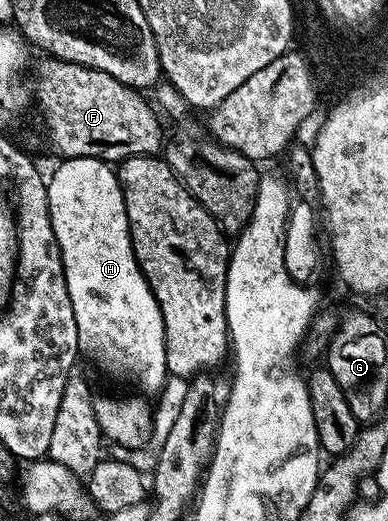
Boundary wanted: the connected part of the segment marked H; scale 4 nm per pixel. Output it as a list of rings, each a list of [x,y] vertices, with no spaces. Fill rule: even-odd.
[[[67,158],[58,161],[57,171],[48,175],[51,225],[62,254],[67,293],[78,328],[78,348],[105,374],[134,382],[145,390],[157,390],[167,379],[165,329],[159,304],[133,255],[125,197],[118,171],[100,158]]]

